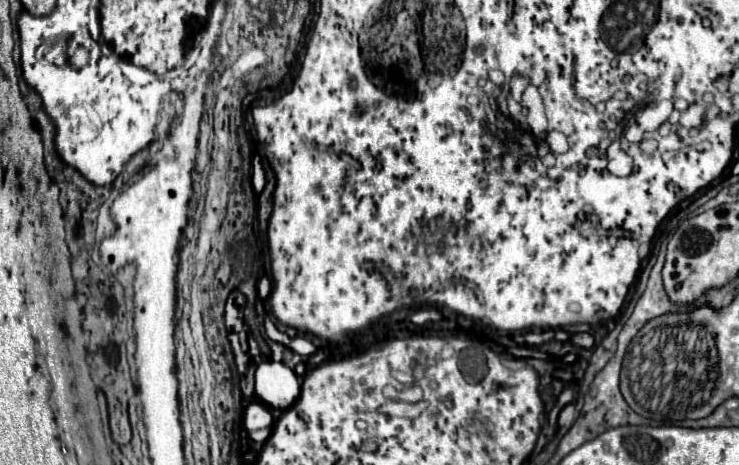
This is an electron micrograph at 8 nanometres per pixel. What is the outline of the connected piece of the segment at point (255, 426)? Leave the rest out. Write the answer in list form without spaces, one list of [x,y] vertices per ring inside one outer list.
[[[259,402],[249,404],[249,408],[245,410],[245,428],[249,432],[253,432],[253,430],[261,430],[261,428],[269,430],[271,426],[273,426],[273,416],[271,416],[269,408]]]

